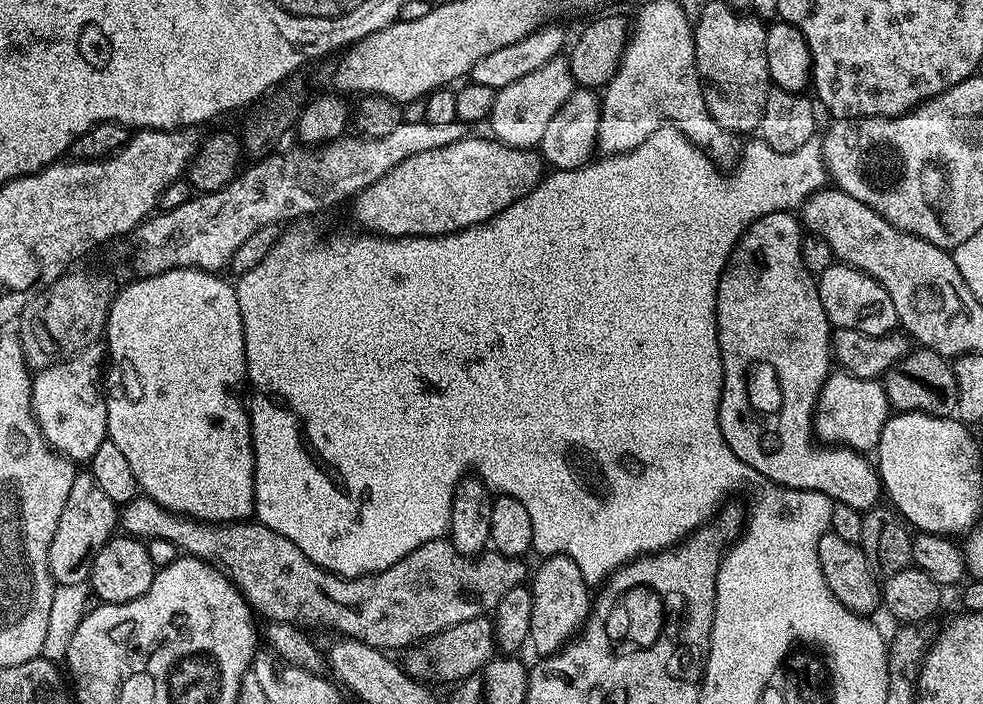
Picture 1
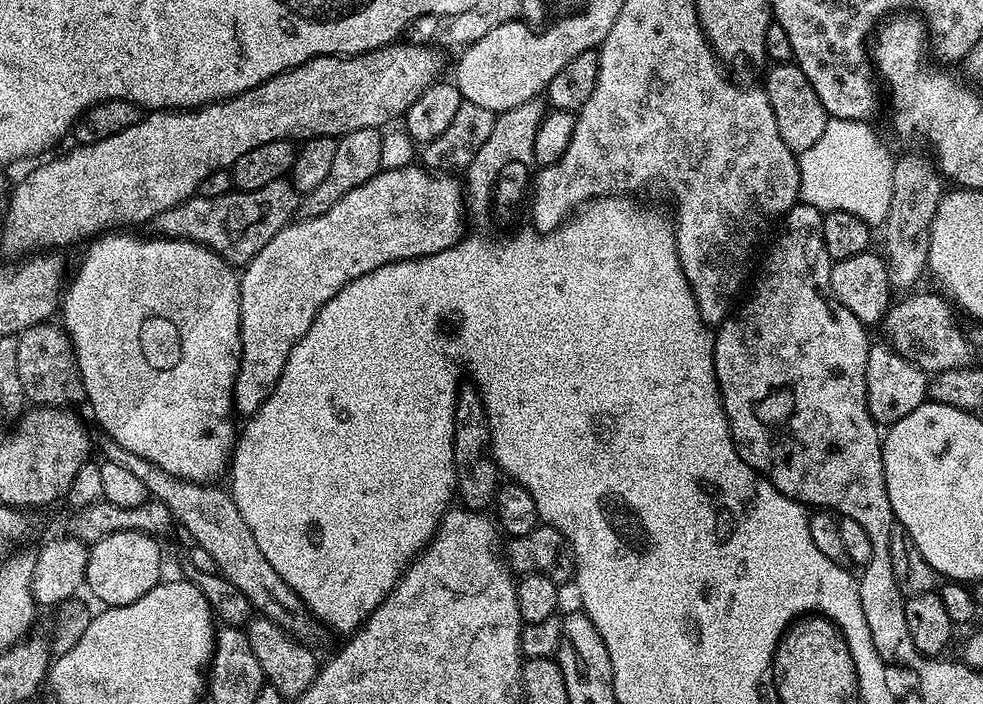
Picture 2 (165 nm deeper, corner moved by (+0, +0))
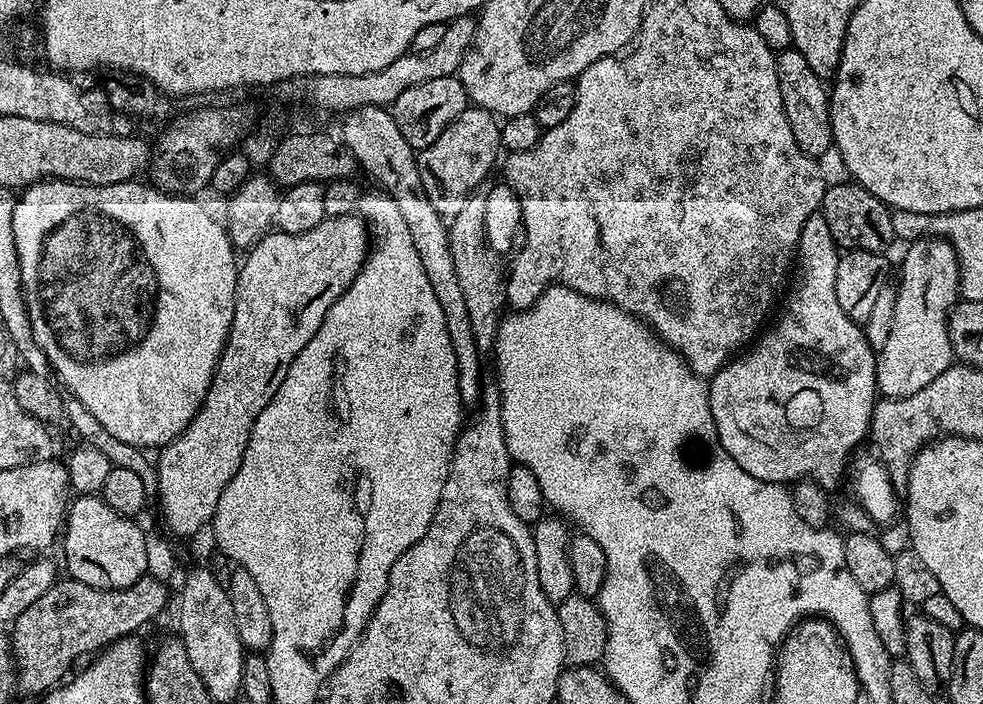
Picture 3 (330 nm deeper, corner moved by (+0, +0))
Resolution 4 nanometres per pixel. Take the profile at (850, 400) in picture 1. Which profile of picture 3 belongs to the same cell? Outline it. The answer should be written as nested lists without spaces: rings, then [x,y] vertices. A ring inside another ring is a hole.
[[[939,238],[913,240],[907,248],[896,288],[890,339],[878,349],[876,357],[876,387],[881,397],[890,400],[918,394],[922,386],[930,386],[938,374],[954,363],[948,314],[960,296],[960,263],[956,252],[948,241]]]

